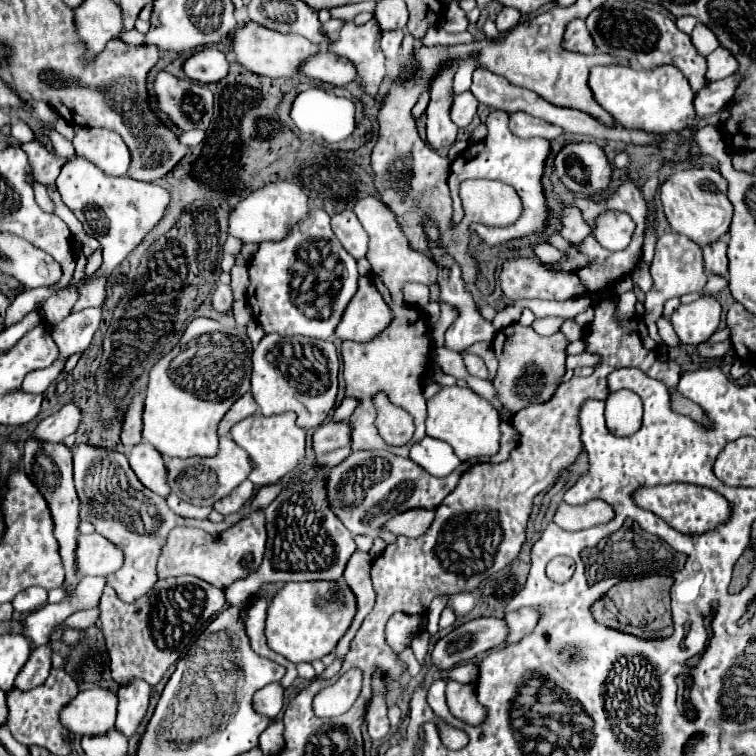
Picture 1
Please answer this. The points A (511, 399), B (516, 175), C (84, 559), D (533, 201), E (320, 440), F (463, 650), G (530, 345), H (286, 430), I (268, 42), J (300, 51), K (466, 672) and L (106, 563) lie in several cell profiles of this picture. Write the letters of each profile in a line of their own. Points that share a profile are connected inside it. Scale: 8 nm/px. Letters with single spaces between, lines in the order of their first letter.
A G
B D
C L
E
F
H
I J
K

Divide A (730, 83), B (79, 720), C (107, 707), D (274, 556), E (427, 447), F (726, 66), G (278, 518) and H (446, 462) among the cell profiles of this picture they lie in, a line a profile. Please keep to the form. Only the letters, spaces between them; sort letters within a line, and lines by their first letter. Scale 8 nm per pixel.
A
B C
D G
E H
F

